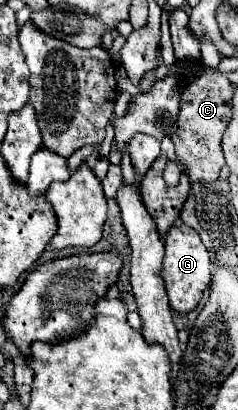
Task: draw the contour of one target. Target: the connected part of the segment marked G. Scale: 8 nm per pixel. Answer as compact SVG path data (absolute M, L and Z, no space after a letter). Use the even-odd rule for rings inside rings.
M173 225L169 229L169 233L165 237L165 259L163 259L161 277L163 277L167 293L169 293L171 309L175 309L179 313L189 313L199 305L203 291L211 283L211 257L195 229L187 227L187 225Z

